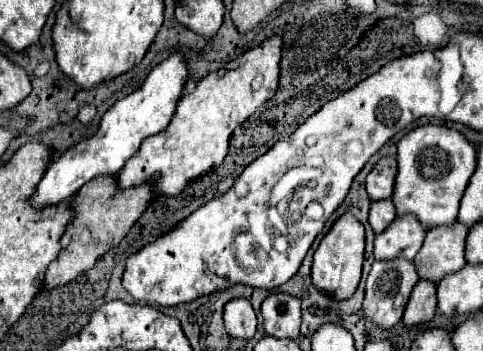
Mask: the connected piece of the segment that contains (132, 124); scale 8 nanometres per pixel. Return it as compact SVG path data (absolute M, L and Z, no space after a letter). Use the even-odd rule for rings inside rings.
M173 54L161 64L157 64L139 90L121 98L113 108L109 108L103 114L95 134L77 142L49 164L41 182L37 184L35 192L29 198L31 206L35 210L57 206L59 202L71 200L79 192L79 188L89 180L99 176L115 176L125 166L125 162L139 152L145 138L155 136L167 128L185 80L187 80L187 68L185 60L179 54Z

